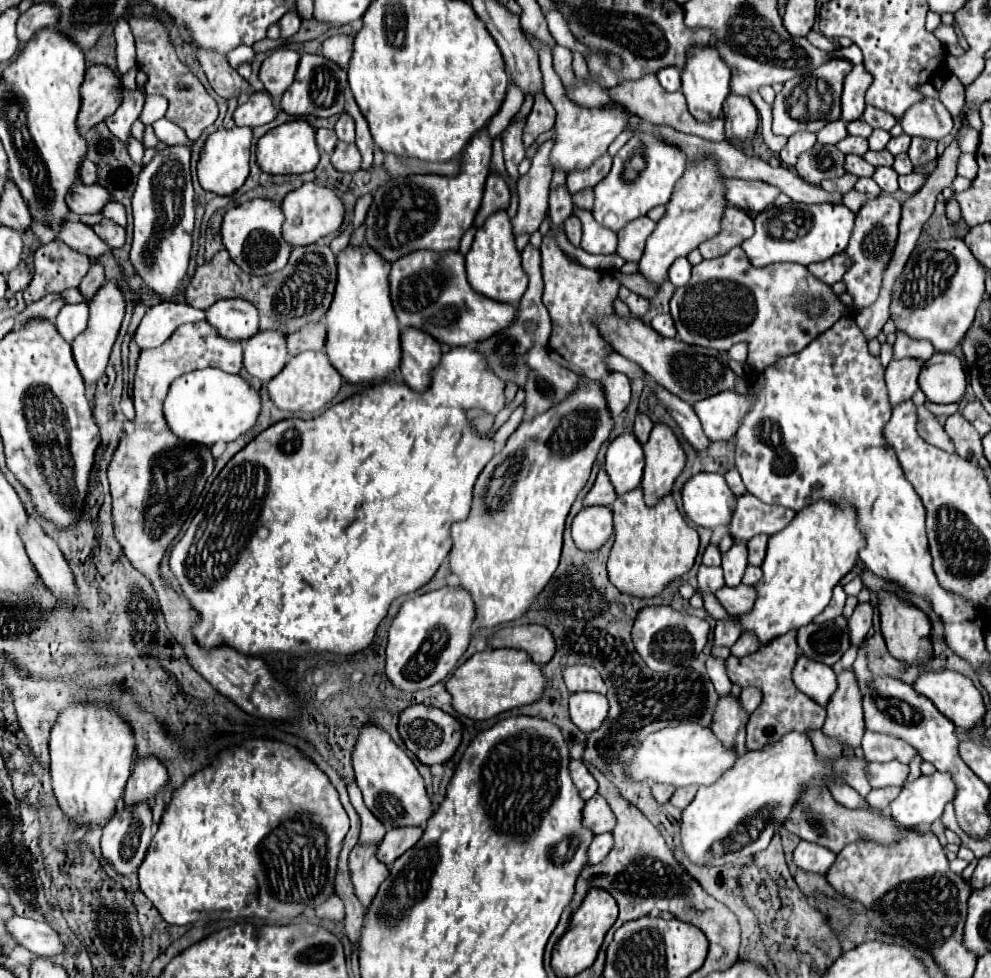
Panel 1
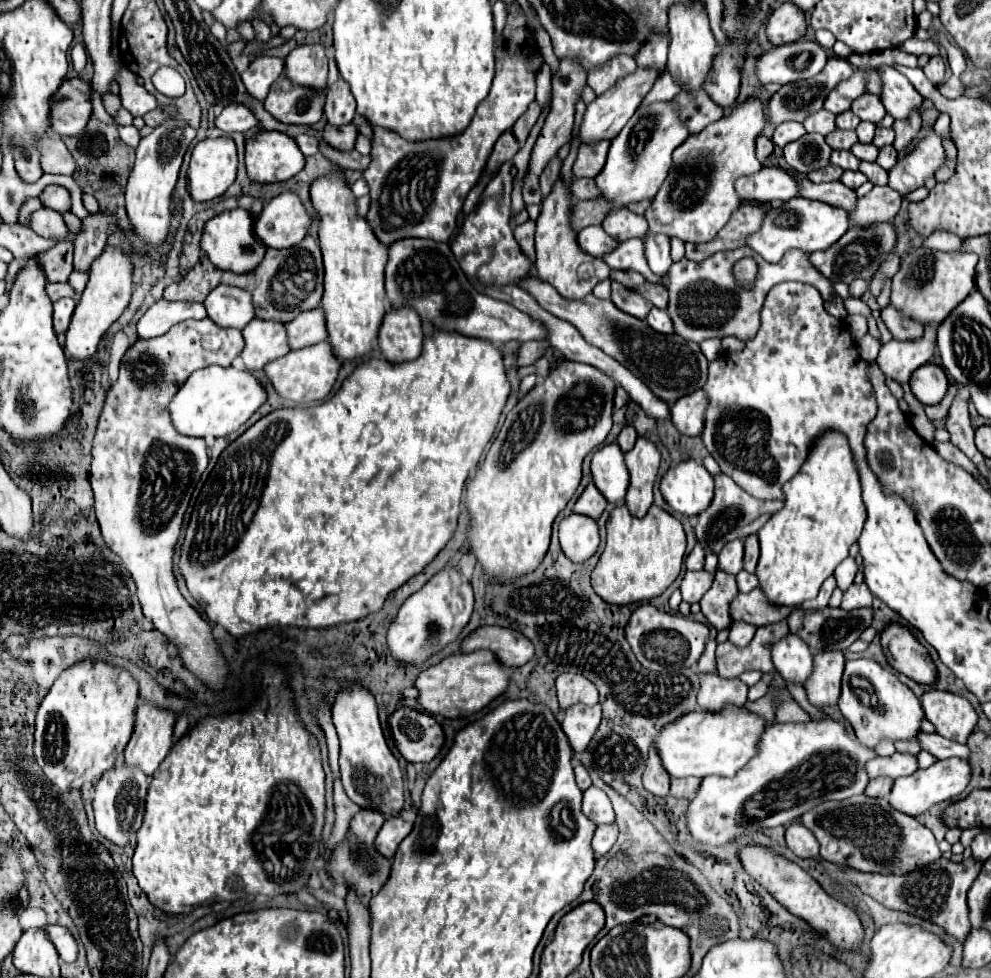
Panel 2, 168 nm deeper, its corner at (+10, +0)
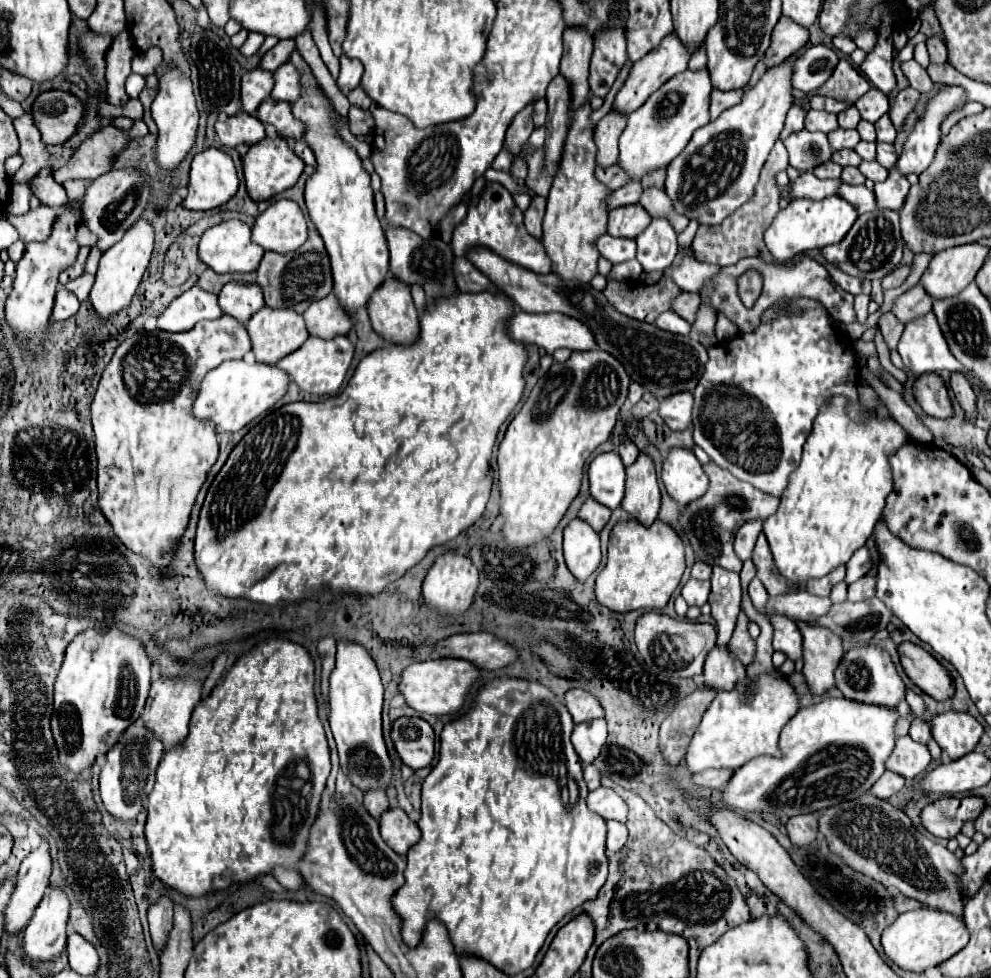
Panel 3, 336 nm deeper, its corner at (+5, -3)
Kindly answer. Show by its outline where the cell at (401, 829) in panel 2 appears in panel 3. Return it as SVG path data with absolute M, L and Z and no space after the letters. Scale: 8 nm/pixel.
M393 808L381 816L381 836L393 852L405 856L419 842L419 826L401 808Z

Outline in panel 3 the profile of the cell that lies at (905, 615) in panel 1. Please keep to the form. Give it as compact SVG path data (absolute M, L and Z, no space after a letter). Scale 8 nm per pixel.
M903 642L897 650L905 674L925 694L933 696L935 700L947 700L955 694L955 686L951 686L949 672L927 650L911 642Z

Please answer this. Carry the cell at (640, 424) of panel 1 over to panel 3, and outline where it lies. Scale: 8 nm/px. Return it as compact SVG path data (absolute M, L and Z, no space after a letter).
M623 440L621 444L619 444L619 448L617 448L617 452L619 452L619 456L621 456L621 460L623 460L623 464L625 466L629 466L629 464L633 464L635 460L637 460L637 454L639 454L639 450L637 450L637 446L633 444L633 440Z

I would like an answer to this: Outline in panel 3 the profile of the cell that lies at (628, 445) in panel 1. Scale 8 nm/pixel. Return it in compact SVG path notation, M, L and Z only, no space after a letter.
M605 452L593 458L589 464L589 484L591 496L615 510L621 506L625 496L625 466L617 452Z

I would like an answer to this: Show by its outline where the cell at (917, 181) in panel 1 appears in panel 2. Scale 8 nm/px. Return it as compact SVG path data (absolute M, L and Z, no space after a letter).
M930 133L888 171L888 185L898 193L906 195L912 189L924 185L924 181L930 175L934 175L942 163L944 163L942 141L938 135Z

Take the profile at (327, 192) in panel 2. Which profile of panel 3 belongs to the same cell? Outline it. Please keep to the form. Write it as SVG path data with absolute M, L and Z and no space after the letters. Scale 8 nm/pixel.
M293 52L289 58L301 72L303 76L303 98L299 102L293 104L293 114L303 120L307 124L307 132L305 132L305 140L311 146L315 158L317 158L317 170L315 174L309 176L307 184L305 184L305 204L309 210L309 218L315 224L315 228L319 230L327 254L329 254L329 262L331 262L331 272L333 272L333 294L339 300L341 308L355 318L359 308L367 308L373 292L387 280L389 276L389 250L387 250L387 238L385 232L381 230L381 222L375 216L375 206L373 206L373 190L369 186L369 174L363 170L361 166L361 158L357 156L357 152L353 148L349 148L335 132L335 114L329 108L329 102L325 100L319 84L315 82L307 62L301 58L299 52Z

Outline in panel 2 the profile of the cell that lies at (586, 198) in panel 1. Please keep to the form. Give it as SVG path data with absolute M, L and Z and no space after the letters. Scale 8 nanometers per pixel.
M574 179L572 181L572 193L576 199L594 199L598 197L598 189L596 189L596 183L594 179Z

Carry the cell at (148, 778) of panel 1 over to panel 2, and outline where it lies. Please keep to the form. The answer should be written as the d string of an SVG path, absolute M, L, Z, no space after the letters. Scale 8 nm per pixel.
M148 703L138 705L134 733L124 749L126 763L152 775L174 745L174 723L176 715L168 713L168 709Z

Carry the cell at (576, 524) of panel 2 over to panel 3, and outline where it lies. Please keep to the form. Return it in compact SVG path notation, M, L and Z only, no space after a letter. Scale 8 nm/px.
M579 518L567 524L563 534L563 550L565 550L567 568L579 580L585 580L601 564L599 534Z

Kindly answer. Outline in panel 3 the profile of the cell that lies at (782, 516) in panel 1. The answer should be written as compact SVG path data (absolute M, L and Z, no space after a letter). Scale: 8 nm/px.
M707 464L703 466L703 470L711 482L709 492L701 496L701 500L687 506L687 510L681 514L681 524L695 550L695 558L705 560L711 566L741 572L741 560L737 560L737 554L733 552L735 532L749 520L767 520L769 516L773 516L773 512L777 512L779 508L779 498L737 480L731 472L719 468L717 464Z

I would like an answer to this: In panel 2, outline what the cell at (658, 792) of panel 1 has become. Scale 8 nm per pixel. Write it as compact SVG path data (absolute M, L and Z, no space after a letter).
M652 745L652 751L650 751L650 757L648 757L642 781L644 781L644 787L652 795L658 795L658 797L666 797L668 795L670 777L668 777L668 771L664 769L664 765L660 765L660 755L656 753L654 745Z

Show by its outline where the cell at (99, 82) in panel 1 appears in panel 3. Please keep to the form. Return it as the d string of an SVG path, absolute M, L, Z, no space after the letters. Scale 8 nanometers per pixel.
M67 90L43 92L33 104L35 124L49 146L67 142L83 124L83 114L83 102Z

